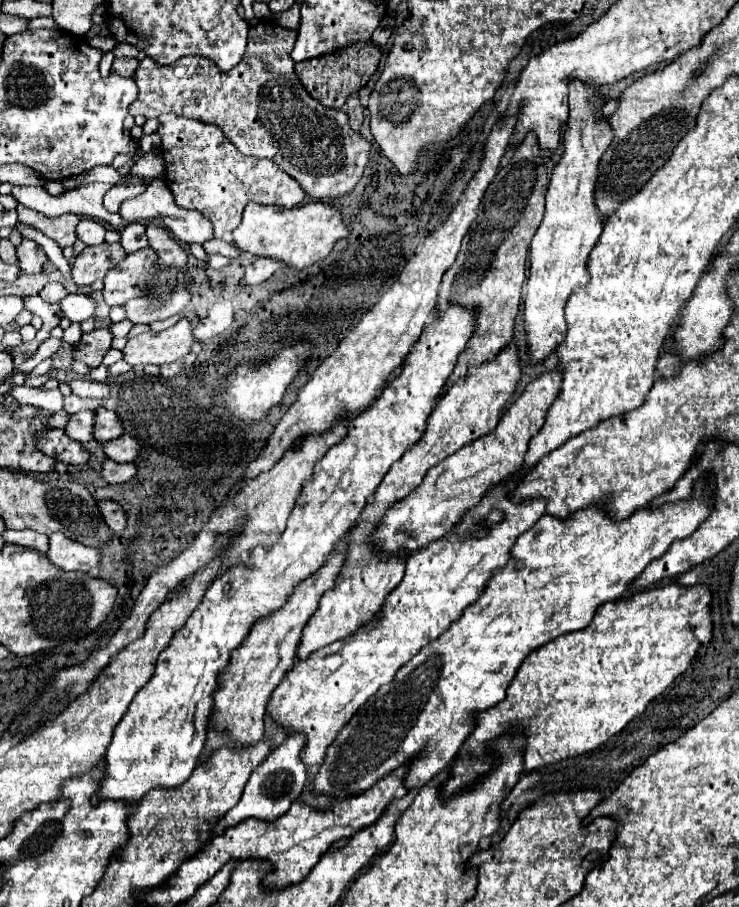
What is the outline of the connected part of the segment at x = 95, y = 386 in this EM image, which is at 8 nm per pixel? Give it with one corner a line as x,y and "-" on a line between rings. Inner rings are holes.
78,378
70,382
72,394
80,398
106,398
110,394
110,388
106,382
94,382
88,378

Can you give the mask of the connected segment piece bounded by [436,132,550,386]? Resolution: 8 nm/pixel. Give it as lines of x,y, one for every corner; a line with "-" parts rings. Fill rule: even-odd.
530,132
526,140
512,148
512,154
506,156
502,168
498,170
492,188
486,190
478,218
466,232
458,258
444,274
438,290
436,310
440,314
448,308
450,302
478,308
476,332
468,340
466,350
460,354
448,386
464,376
470,364
492,360
514,336
512,328
520,308
520,292
526,280
530,240
544,218
544,196
548,182
550,174
544,162
544,154
538,146
536,134

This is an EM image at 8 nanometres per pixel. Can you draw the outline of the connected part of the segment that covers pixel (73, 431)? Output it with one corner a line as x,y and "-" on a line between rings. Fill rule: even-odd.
82,410
76,412
68,418
68,424
64,428
64,432
78,442
90,442
92,440
92,426
94,426
94,412
92,410

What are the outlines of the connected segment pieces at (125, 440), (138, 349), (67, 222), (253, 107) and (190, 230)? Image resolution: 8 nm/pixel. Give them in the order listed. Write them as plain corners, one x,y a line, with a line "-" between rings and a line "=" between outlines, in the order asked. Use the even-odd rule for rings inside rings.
122,434
116,440
108,440
108,444
102,444
102,448
104,454
114,462
132,462
140,452
140,444
136,444
136,438
132,438
130,434
=
186,318
162,332
144,332
136,338
130,338
122,348
124,362
130,366
144,364
164,364
174,362
190,352
190,346
196,342
192,336
192,326
=
22,204
16,206
16,212
18,212
18,222
44,232
48,238
54,238
61,249
73,246
76,242
76,226
80,222
80,216
64,214
58,218
46,218
44,214
38,214
30,208
24,208
=
260,22
248,32
244,60
230,72
220,72
202,56
184,56
168,66
144,58
134,72
138,98
130,104
130,114
156,118
162,112
172,112
216,124
240,152
276,162
314,200
344,196
362,178
370,142
348,126
348,116
342,110
326,108
306,94
290,58
294,42
294,30
-
302,120
312,120
312,134
302,130
=
160,178
148,182
144,194
140,194
140,196
136,196
136,198
128,198
128,200
120,206
118,214
120,214
122,220
128,222
128,224
130,224
130,222
148,222
148,220
152,222
152,220
158,220
158,222
164,224
164,228
170,230
180,242
186,242
186,244
190,244
190,242
204,244
206,240
210,240
210,238
214,236
214,234
212,234
212,224
210,224
208,218
204,218
200,212
190,212
190,210
184,210
184,208
176,208
172,192
168,190
166,182
160,180

